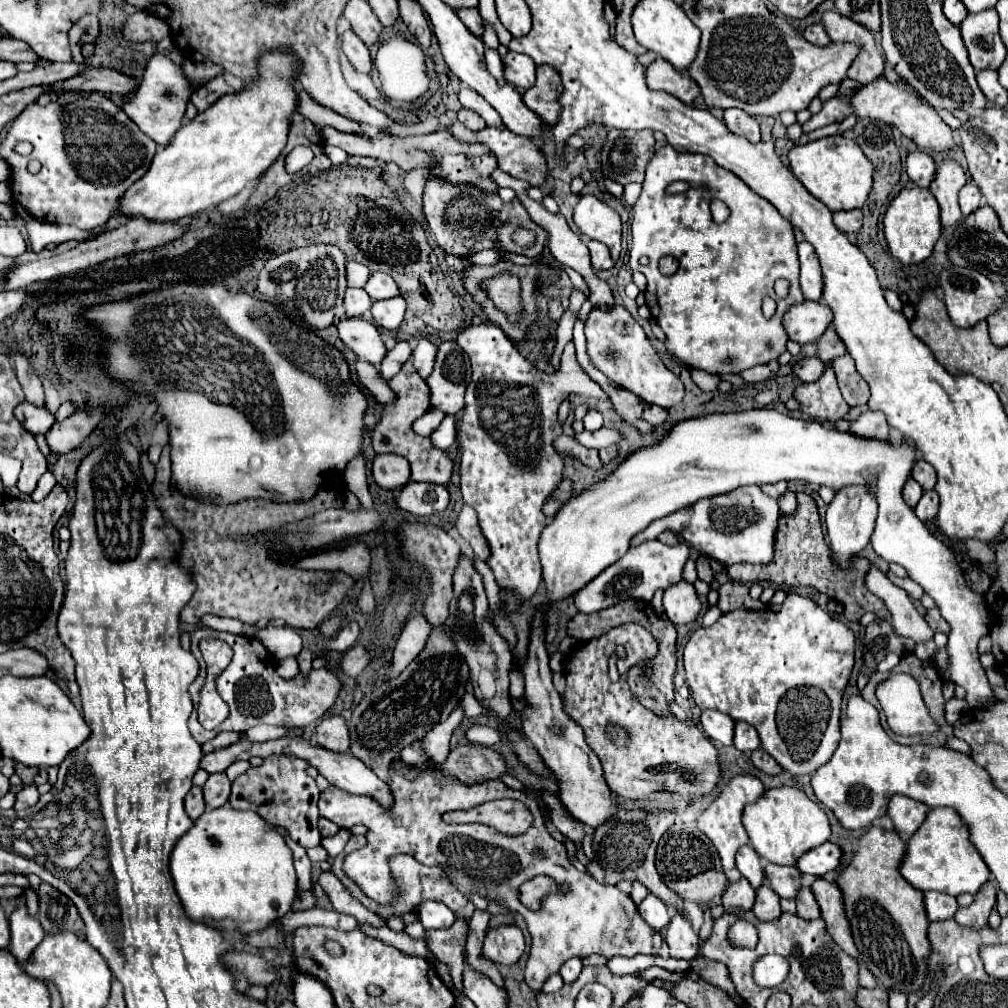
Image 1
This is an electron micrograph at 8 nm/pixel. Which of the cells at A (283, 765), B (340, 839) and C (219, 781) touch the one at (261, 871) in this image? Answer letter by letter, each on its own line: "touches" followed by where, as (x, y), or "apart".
A: touches (257, 814)
B: apart
C: touches (216, 808)

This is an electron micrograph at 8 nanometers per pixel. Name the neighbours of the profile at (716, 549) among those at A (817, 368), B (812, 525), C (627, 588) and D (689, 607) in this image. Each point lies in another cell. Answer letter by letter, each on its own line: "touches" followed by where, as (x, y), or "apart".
A: apart
B: touches (773, 550)
C: touches (643, 542)
D: apart

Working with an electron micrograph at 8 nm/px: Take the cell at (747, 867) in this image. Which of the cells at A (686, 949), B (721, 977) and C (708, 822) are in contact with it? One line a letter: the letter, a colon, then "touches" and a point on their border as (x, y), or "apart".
A: apart
B: apart
C: touches (737, 852)

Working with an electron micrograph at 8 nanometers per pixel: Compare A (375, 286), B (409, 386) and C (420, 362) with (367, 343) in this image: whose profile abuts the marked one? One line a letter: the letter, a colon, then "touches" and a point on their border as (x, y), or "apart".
A: apart
B: apart
C: apart

